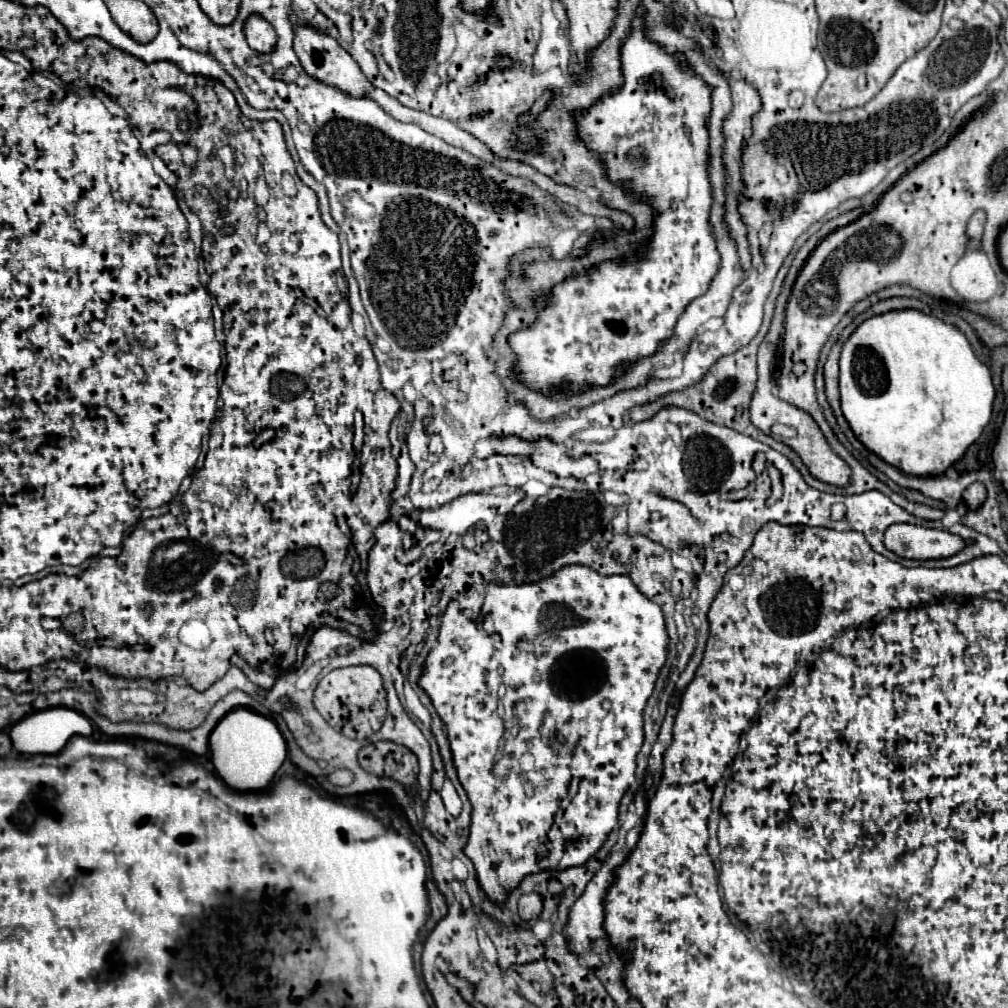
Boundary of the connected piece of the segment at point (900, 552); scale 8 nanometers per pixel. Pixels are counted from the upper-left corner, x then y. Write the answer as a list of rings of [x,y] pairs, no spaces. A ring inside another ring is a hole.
[[[892,524],[884,534],[884,546],[900,558],[940,560],[958,554],[964,548],[964,540],[946,530]]]

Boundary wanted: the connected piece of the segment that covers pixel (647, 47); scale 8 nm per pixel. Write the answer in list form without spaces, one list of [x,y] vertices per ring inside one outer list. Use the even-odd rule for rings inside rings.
[[[638,6],[636,8],[636,18],[632,20],[630,24],[630,34],[628,38],[624,40],[622,48],[620,48],[620,64],[622,64],[622,76],[624,76],[624,84],[618,92],[612,92],[612,94],[604,94],[602,98],[596,100],[596,104],[592,104],[588,110],[582,110],[582,112],[574,112],[574,118],[576,118],[576,130],[578,130],[578,138],[586,144],[588,150],[594,150],[598,152],[598,160],[606,166],[606,176],[610,182],[618,184],[624,188],[624,192],[628,194],[634,194],[640,202],[648,202],[656,214],[654,214],[654,224],[652,224],[652,236],[648,238],[648,242],[644,242],[640,246],[640,250],[644,250],[644,258],[626,258],[626,260],[604,260],[600,264],[596,264],[594,268],[586,270],[584,274],[572,274],[568,278],[564,278],[562,282],[558,282],[556,286],[552,286],[550,290],[550,296],[544,294],[544,300],[542,300],[542,308],[538,308],[536,312],[536,322],[530,326],[530,328],[524,328],[524,330],[518,330],[518,332],[512,332],[508,336],[508,344],[512,348],[512,352],[516,354],[516,360],[514,360],[514,374],[512,378],[530,388],[532,392],[538,392],[542,396],[552,396],[556,390],[568,386],[570,394],[582,394],[586,392],[586,388],[592,388],[592,386],[610,386],[616,382],[616,378],[620,374],[624,374],[626,366],[630,364],[636,364],[640,358],[648,358],[648,356],[654,356],[658,352],[658,348],[662,346],[664,340],[668,340],[674,332],[674,326],[680,318],[680,314],[684,314],[688,302],[692,302],[694,298],[706,294],[708,290],[708,284],[712,284],[712,278],[716,276],[716,270],[720,268],[720,252],[718,252],[718,246],[716,246],[716,238],[714,238],[714,232],[712,232],[712,224],[710,224],[710,208],[712,208],[712,184],[710,184],[710,178],[706,174],[706,170],[710,168],[710,150],[708,150],[708,144],[710,144],[710,134],[708,134],[708,112],[712,108],[712,86],[708,86],[692,68],[692,64],[688,62],[686,54],[684,52],[666,52],[660,44],[648,40],[646,36],[646,8],[644,6]],[[634,146],[644,146],[644,162],[634,162],[628,158],[628,152],[634,148]]]

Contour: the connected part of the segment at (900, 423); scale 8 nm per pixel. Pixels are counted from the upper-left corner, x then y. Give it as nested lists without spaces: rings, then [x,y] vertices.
[[[890,310],[888,314],[878,314],[872,316],[868,320],[864,320],[852,334],[850,338],[844,342],[842,352],[840,352],[840,406],[842,406],[842,414],[846,418],[846,422],[850,424],[854,436],[870,450],[874,452],[878,458],[882,458],[884,462],[888,462],[890,466],[896,466],[900,472],[904,474],[912,474],[912,476],[938,476],[944,474],[956,460],[960,460],[964,456],[964,452],[968,450],[970,444],[974,444],[982,430],[988,426],[990,418],[992,418],[992,406],[996,400],[996,390],[992,384],[992,374],[990,368],[978,360],[978,356],[974,354],[968,338],[964,336],[964,332],[954,326],[948,324],[936,316],[930,316],[922,310]]]

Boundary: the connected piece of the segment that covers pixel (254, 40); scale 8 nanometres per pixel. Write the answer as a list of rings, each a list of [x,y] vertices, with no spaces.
[[[252,14],[244,22],[244,36],[248,40],[248,46],[256,52],[272,52],[276,44],[274,28],[264,18],[260,18],[260,14]]]

